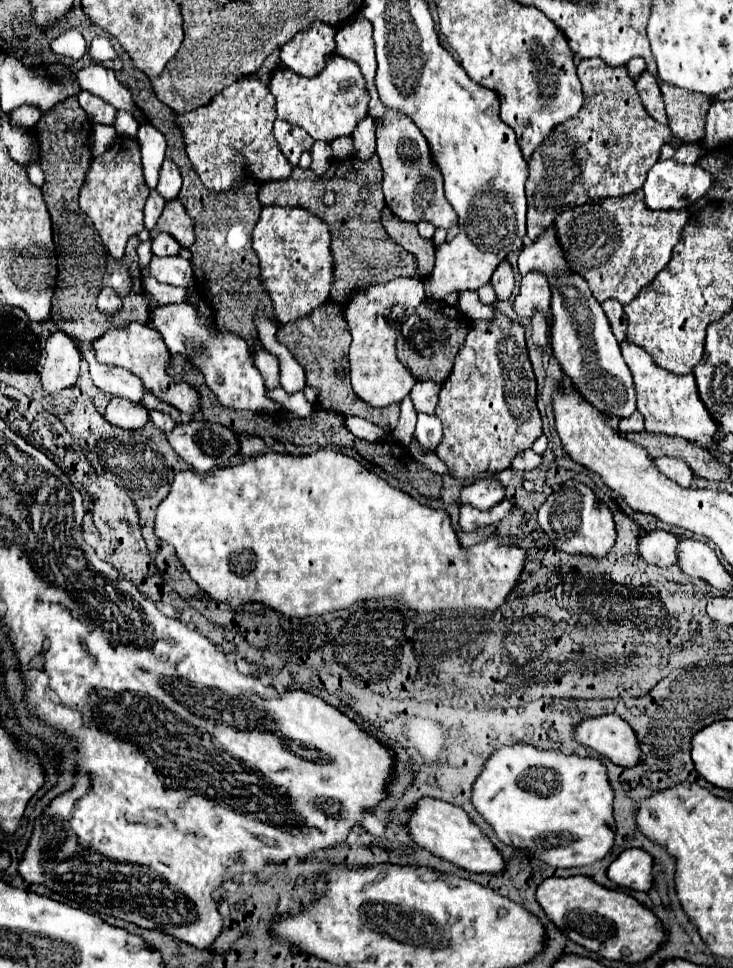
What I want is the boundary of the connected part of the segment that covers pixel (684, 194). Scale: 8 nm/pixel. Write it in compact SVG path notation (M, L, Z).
M672 158L668 160L658 160L646 178L644 184L644 200L648 208L654 210L686 210L690 204L694 204L698 198L702 198L710 186L712 186L712 176L704 172L698 164L680 164Z

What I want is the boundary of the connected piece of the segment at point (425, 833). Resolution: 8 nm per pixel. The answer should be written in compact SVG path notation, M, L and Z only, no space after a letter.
M422 798L412 812L412 820L408 824L412 840L426 848L428 852L454 862L456 866L468 870L468 872L480 872L480 874L502 874L506 870L506 860L500 854L500 850L490 842L490 838L468 818L468 814L454 804L434 800L434 798Z

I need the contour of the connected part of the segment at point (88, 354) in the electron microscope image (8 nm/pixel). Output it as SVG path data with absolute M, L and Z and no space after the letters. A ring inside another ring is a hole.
M92 348L84 350L82 356L86 358L88 366L90 366L90 376L96 388L100 388L102 392L108 392L112 396L122 396L128 398L132 402L140 402L146 388L142 384L142 380L138 376L134 376L132 372L124 370L124 368L116 368L116 366L104 366L96 360L96 354L92 352Z

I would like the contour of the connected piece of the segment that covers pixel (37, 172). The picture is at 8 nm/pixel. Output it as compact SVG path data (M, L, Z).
M38 158L32 160L32 164L26 168L26 172L28 172L30 182L32 182L34 186L38 186L38 188L44 186L44 172L42 172L42 168L40 168L40 164L38 164Z

